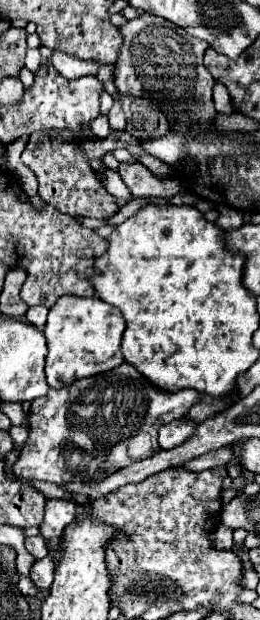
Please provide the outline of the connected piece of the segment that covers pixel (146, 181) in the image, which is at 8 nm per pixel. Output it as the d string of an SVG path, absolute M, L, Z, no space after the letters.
M140 162L136 164L120 164L120 178L128 186L134 198L140 196L156 196L156 198L170 198L180 190L180 178L158 180L150 170L146 170Z

